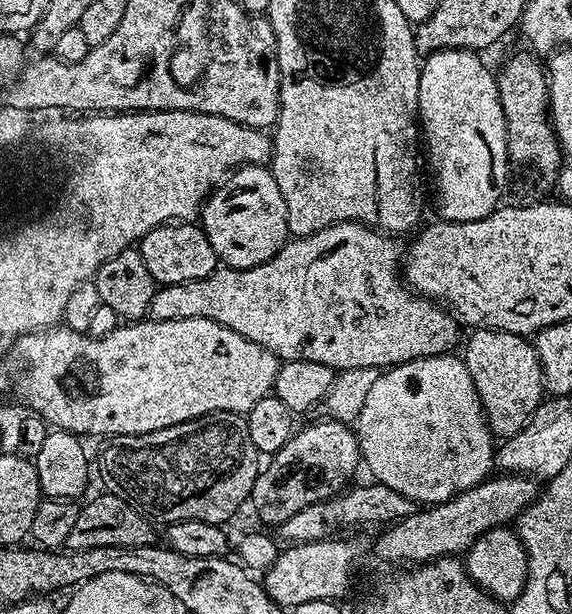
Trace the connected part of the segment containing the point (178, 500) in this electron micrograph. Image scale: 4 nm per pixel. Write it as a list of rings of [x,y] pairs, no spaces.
[[[216,411],[213,415],[200,415],[179,425],[167,425],[167,429],[155,429],[138,435],[115,435],[95,459],[95,467],[101,470],[104,490],[108,494],[127,501],[140,515],[161,525],[194,519],[218,525],[228,524],[228,519],[247,503],[252,485],[259,472],[259,453],[247,433],[245,415],[235,411]]]

